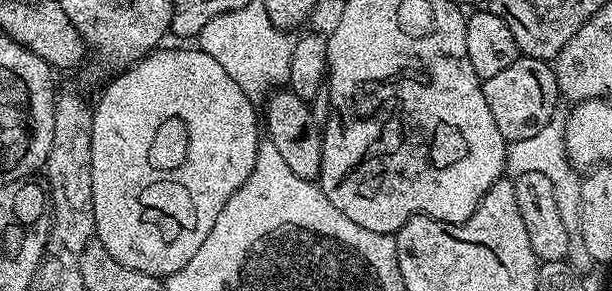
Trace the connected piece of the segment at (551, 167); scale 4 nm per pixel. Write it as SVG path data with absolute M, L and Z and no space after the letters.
M555 115L536 135L528 139L509 142L506 151L507 162L522 161L521 171L540 171L540 175L548 175L552 179L552 188L556 190L556 208L560 210L560 219L564 228L568 231L569 262L575 269L585 270L585 265L591 264L588 251L584 247L584 239L580 231L580 187L582 177L574 168L574 164L566 158L566 144L564 143L564 131L566 130L566 118L562 115Z

